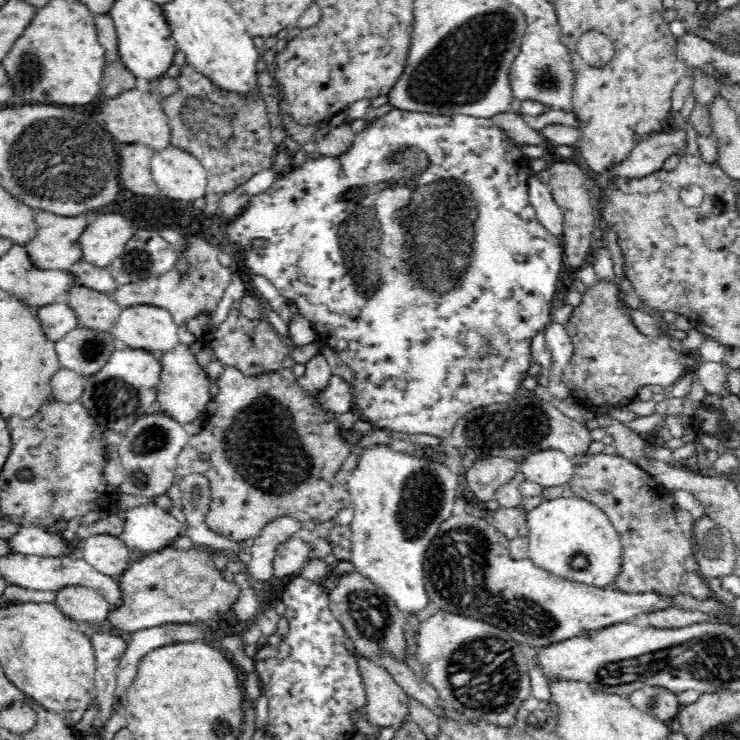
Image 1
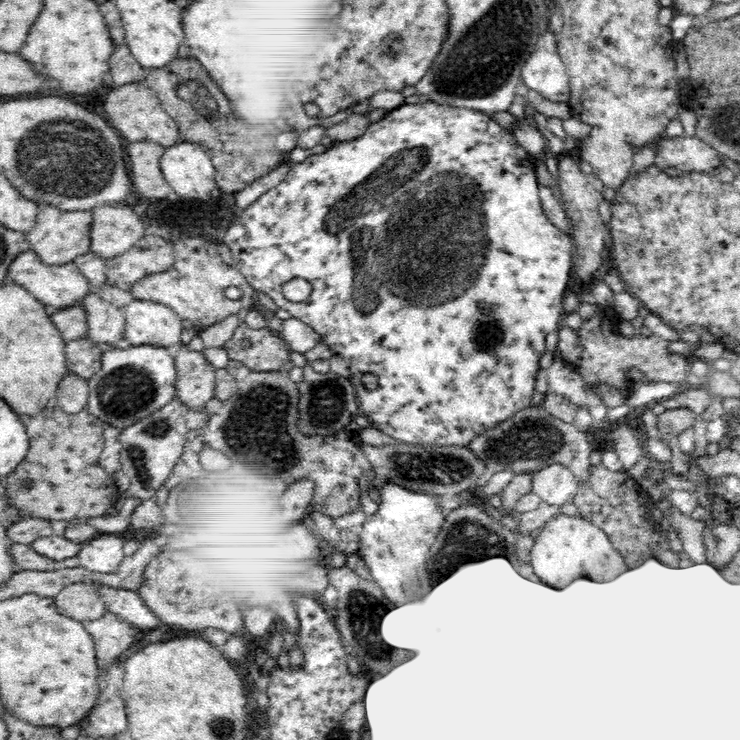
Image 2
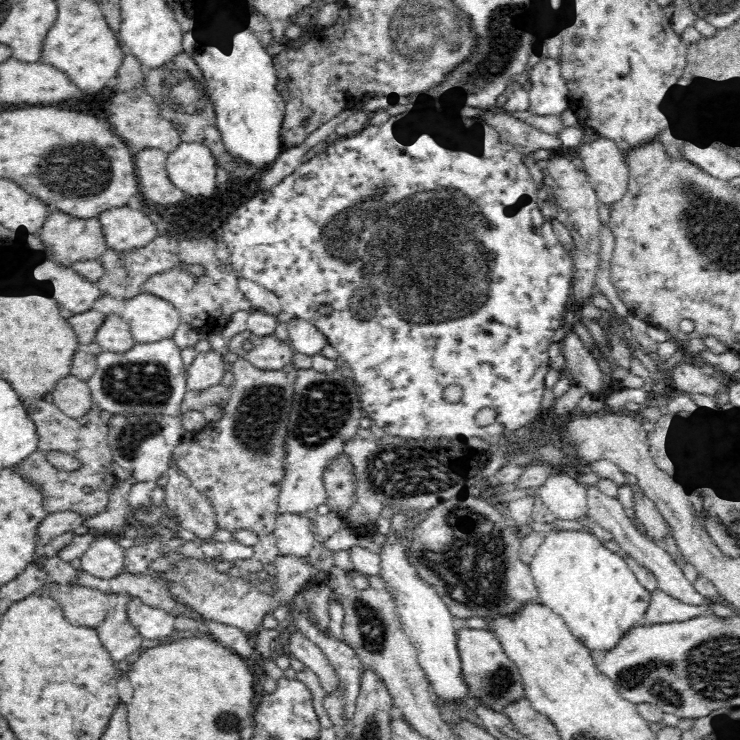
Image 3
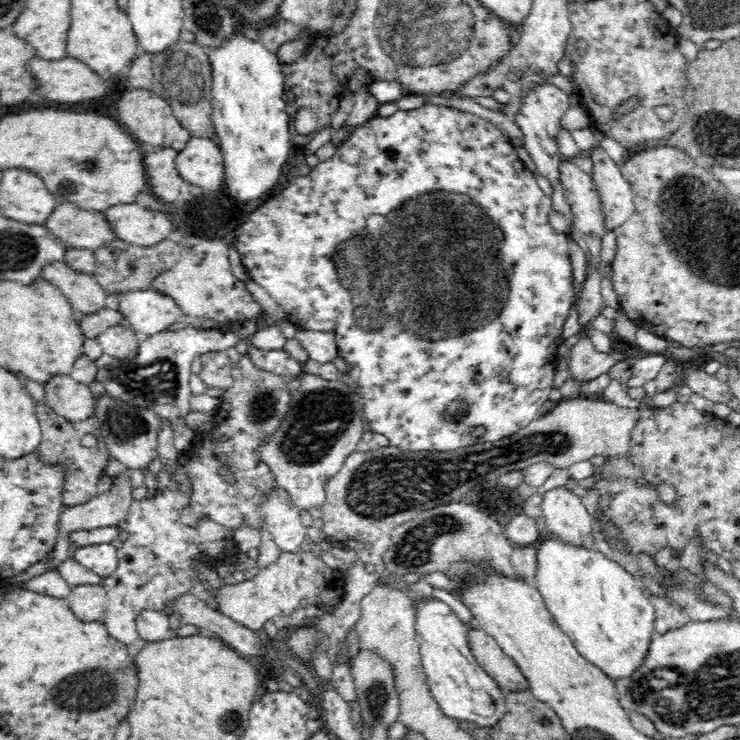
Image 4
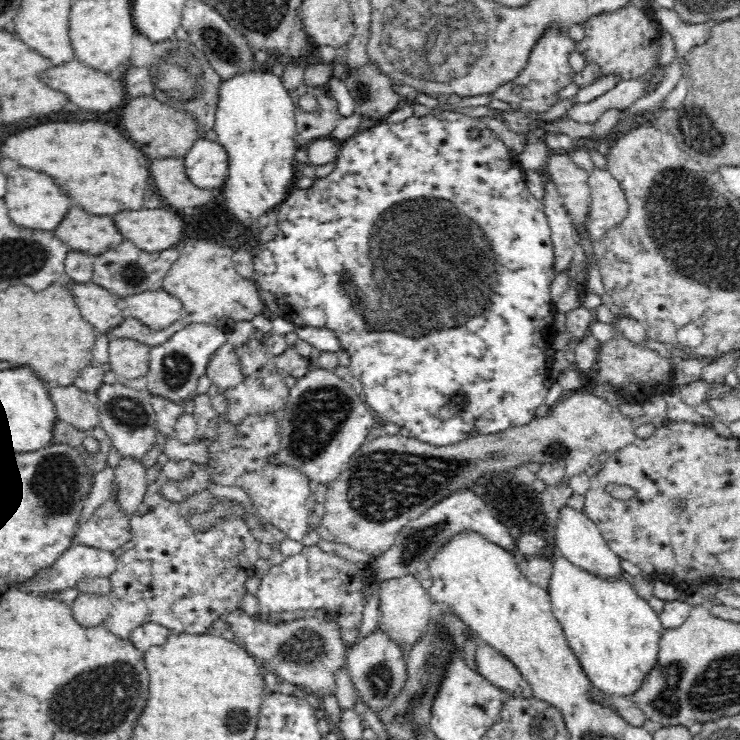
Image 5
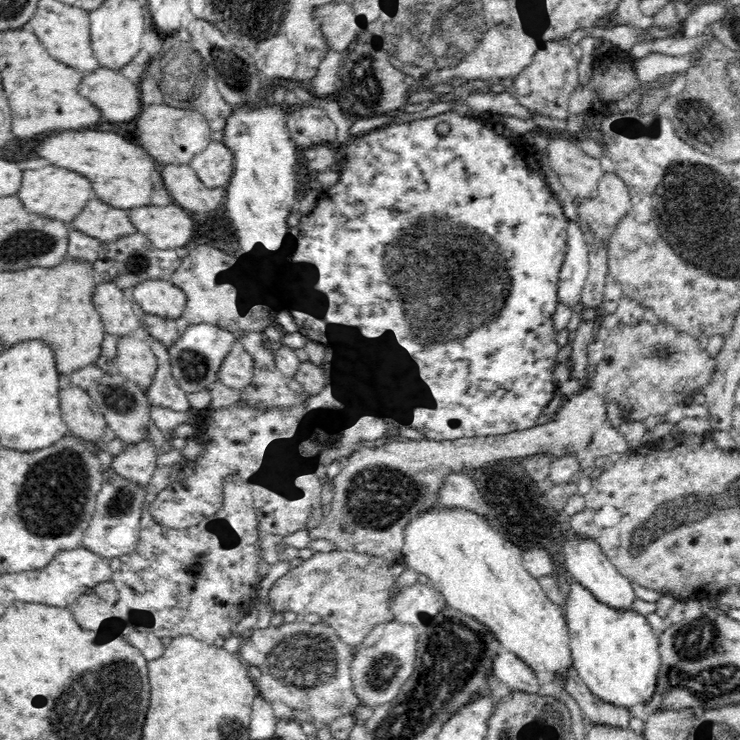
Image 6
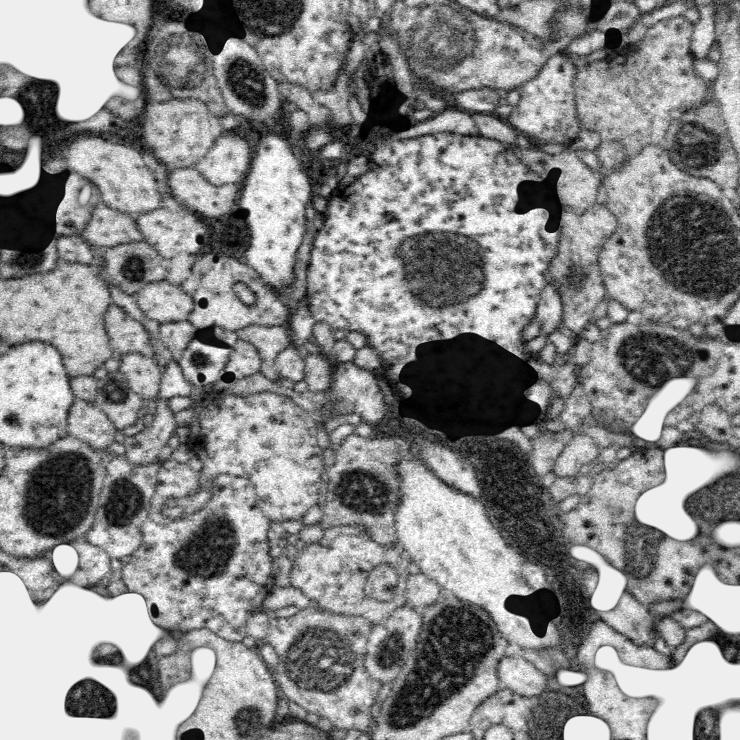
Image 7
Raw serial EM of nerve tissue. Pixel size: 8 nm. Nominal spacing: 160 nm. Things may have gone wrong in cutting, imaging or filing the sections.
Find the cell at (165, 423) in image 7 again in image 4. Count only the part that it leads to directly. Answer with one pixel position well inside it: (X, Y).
(110, 509)

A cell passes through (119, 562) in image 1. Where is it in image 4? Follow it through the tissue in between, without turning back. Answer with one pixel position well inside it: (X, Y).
(103, 559)

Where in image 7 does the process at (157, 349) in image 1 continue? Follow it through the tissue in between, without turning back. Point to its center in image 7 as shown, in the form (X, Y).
(163, 302)

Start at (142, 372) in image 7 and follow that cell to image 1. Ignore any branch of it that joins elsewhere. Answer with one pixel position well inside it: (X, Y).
(96, 311)

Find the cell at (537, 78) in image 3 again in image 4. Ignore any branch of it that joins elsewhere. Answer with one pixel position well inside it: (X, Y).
(541, 118)

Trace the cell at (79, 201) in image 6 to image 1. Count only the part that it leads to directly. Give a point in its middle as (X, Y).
(11, 220)

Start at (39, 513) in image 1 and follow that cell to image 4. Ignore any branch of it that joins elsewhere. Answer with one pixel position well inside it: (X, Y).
(62, 445)

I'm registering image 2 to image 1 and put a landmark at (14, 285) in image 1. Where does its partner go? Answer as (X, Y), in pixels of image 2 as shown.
(12, 282)

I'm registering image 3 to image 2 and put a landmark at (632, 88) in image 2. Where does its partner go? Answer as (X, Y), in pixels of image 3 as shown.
(634, 85)

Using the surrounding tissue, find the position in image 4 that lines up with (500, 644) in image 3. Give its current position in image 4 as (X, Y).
(502, 638)

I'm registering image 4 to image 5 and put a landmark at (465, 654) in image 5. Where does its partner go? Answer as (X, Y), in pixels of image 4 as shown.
(468, 646)

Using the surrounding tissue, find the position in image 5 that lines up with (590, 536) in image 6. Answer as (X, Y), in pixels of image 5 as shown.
(590, 533)

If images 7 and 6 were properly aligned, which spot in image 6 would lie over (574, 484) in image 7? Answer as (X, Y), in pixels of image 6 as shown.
(576, 488)

